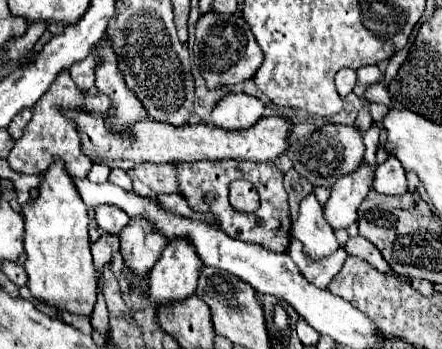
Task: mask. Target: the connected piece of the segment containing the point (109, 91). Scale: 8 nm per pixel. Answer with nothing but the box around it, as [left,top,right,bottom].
[90,37,150,139]

